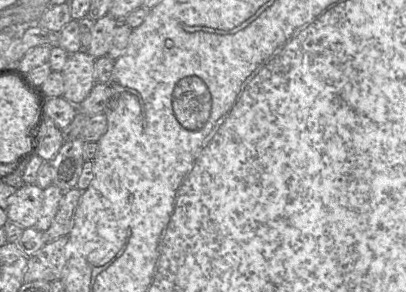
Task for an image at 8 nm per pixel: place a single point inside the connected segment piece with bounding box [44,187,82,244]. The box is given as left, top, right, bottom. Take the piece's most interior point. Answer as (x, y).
(62, 224)

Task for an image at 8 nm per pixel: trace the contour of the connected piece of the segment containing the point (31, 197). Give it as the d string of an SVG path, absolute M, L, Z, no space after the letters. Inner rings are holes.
M23 184L8 199L6 208L8 222L22 229L35 227L42 211L44 189L36 184Z

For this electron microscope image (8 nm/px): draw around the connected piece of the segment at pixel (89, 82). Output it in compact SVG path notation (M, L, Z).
M85 50L70 54L63 70L63 98L79 106L90 94L96 84L96 59Z

